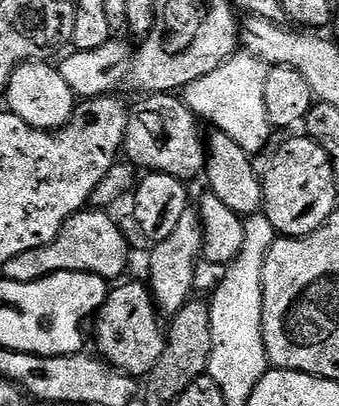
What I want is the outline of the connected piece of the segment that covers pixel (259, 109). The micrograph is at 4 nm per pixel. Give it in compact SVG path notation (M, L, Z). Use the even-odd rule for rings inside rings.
M235 54L212 74L192 82L184 90L184 99L195 116L217 131L228 134L236 146L257 154L270 140L272 129L268 118L268 106L264 106L264 82L267 65L249 54Z

